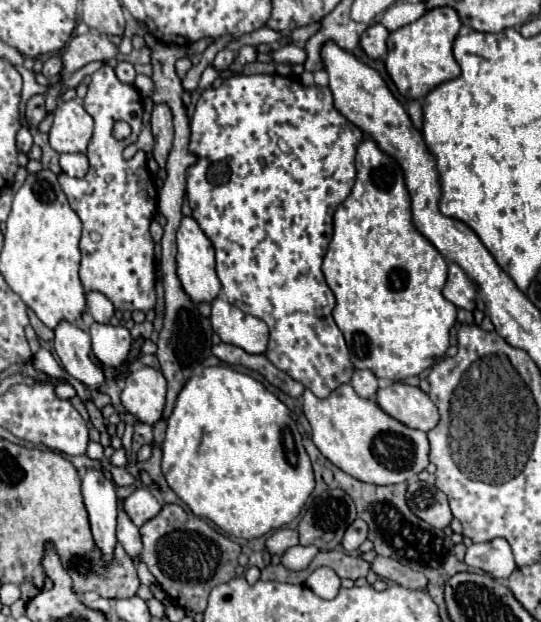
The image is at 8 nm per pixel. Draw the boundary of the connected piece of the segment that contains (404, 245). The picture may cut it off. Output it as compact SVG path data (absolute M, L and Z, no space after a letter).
M364 140L357 148L356 153L356 184L350 192L350 196L336 208L334 212L334 236L332 236L332 242L328 246L328 252L324 256L324 264L322 264L322 272L326 276L326 282L330 286L330 290L334 292L336 296L336 308L334 308L334 320L338 324L344 338L346 338L346 344L350 348L350 360L356 368L368 368L376 378L386 378L386 380L404 380L408 376L418 376L422 370L430 368L450 346L450 328L455 326L457 322L457 308L448 302L444 296L442 296L442 288L447 281L448 275L448 263L442 254L428 242L428 238L424 238L414 222L412 222L412 212L410 212L410 194L406 190L406 182L404 182L404 174L402 174L402 168L400 164L384 154L378 144L374 140Z

